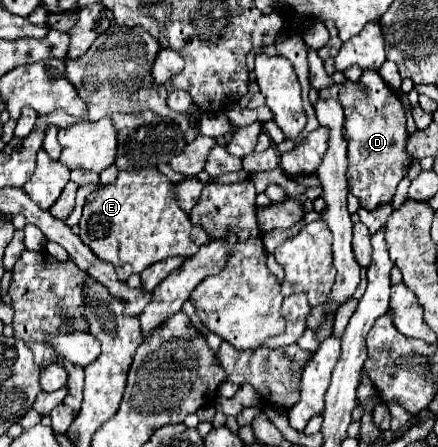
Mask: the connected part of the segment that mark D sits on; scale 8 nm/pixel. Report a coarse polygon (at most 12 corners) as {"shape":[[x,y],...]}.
{"shape":[[378,71],[330,85],[346,115],[348,181],[360,205],[392,203],[406,117]]}

